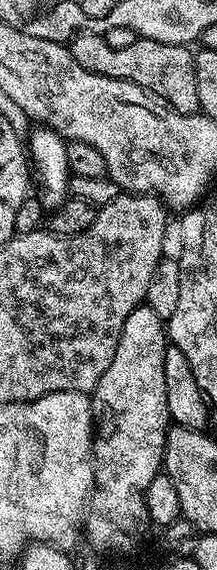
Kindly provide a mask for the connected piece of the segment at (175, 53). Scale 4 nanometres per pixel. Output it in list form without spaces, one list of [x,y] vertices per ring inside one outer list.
[[[85,32],[71,39],[70,49],[74,60],[90,72],[138,84],[180,114],[199,111],[198,80],[194,80],[194,54],[187,45],[162,44],[158,40],[137,37],[136,42],[126,48],[110,48],[99,33]]]

